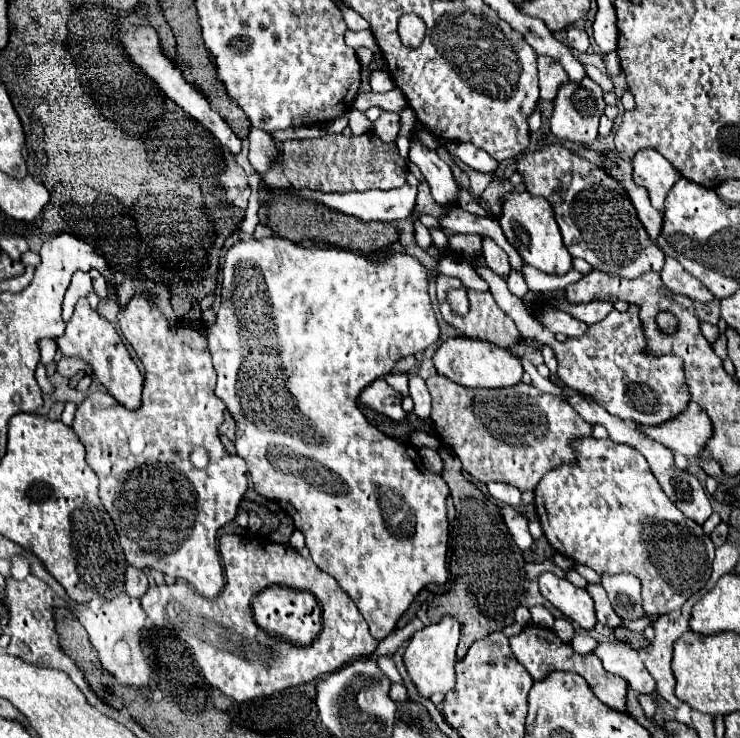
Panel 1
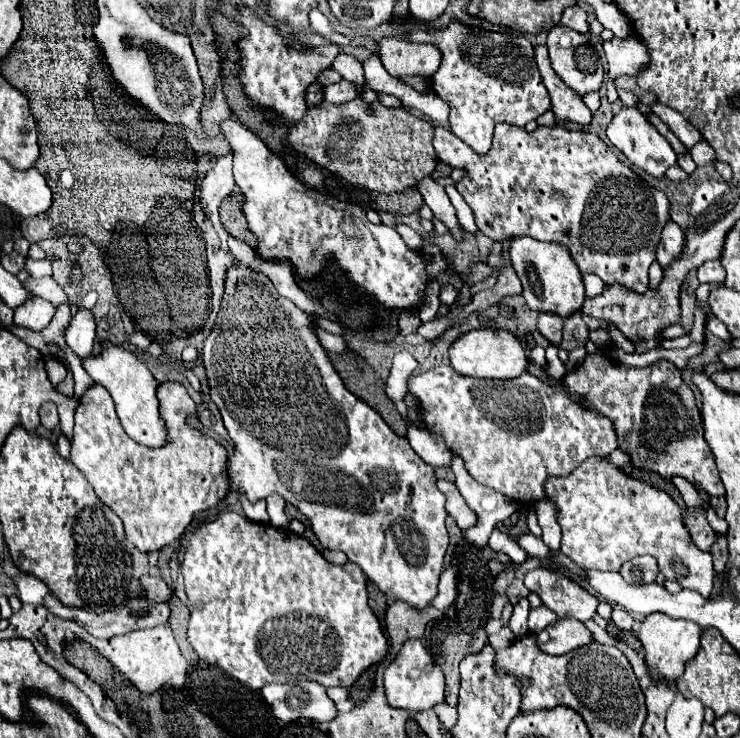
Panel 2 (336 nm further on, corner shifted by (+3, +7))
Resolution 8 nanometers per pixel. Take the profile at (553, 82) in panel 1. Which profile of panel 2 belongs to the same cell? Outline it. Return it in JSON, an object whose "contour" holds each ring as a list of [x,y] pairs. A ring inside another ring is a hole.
{"contour":[[[538,45],[538,47],[534,47],[534,51],[536,51],[534,59],[536,59],[538,71],[552,97],[552,111],[554,111],[556,119],[572,121],[578,125],[588,125],[592,121],[592,111],[584,105],[584,101],[576,95],[576,91],[572,91],[568,85],[564,85],[562,79],[554,73],[554,69],[550,67],[548,49],[544,45]]]}

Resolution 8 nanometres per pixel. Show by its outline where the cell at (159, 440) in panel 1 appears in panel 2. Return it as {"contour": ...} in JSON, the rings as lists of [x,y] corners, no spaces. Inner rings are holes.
{"contour":[[[162,383],[158,387],[158,399],[160,413],[168,413],[170,443],[160,449],[150,449],[124,433],[116,419],[112,397],[102,385],[92,385],[80,397],[76,409],[70,457],[86,475],[98,499],[122,519],[128,541],[144,553],[160,551],[164,545],[178,541],[192,523],[194,513],[218,505],[220,489],[222,497],[230,489],[226,473],[228,451],[216,439],[188,423],[192,415],[196,417],[196,405],[184,385]]]}

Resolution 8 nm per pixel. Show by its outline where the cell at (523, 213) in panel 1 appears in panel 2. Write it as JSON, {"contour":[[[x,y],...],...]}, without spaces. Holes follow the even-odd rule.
{"contour":[[[518,237],[510,241],[510,257],[512,267],[522,281],[522,295],[530,309],[540,313],[554,313],[562,319],[582,309],[582,303],[586,299],[582,275],[576,263],[572,263],[572,257],[568,255],[568,249],[564,245],[536,241],[532,237]]]}

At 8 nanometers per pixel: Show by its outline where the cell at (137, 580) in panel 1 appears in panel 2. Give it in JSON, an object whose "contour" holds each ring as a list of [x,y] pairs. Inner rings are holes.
{"contour":[[[144,575],[140,579],[140,585],[146,589],[146,599],[156,601],[156,603],[168,603],[172,599],[172,595],[174,595],[174,589],[160,577]]]}

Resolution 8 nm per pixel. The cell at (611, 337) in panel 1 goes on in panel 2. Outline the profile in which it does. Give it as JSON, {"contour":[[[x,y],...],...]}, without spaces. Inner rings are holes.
{"contour":[[[596,353],[586,355],[584,363],[566,373],[562,381],[566,391],[576,395],[576,403],[612,419],[620,449],[630,455],[632,467],[658,473],[666,481],[678,475],[712,497],[724,495],[714,455],[704,439],[702,417],[694,393],[682,381],[674,363],[628,367],[610,361],[606,353]]]}

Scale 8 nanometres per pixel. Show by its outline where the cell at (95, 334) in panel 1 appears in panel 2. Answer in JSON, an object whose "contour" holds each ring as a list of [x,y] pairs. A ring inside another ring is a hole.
{"contour":[[[104,343],[104,351],[100,357],[82,359],[82,367],[94,379],[94,383],[104,385],[116,403],[116,413],[124,431],[140,445],[146,447],[162,447],[168,441],[168,429],[160,415],[160,401],[156,397],[158,381],[148,371],[148,367],[130,351]]]}

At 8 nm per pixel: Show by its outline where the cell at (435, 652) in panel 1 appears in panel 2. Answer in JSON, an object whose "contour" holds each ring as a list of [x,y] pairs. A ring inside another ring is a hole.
{"contour":[[[418,639],[406,641],[396,659],[384,669],[384,693],[386,693],[386,703],[390,707],[406,711],[432,709],[434,705],[444,701],[444,675],[434,665],[432,655],[426,651],[422,641]]]}

